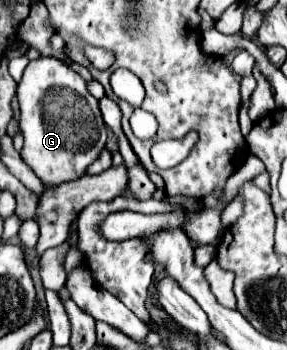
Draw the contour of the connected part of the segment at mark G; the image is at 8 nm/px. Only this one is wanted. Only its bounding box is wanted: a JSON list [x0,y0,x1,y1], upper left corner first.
[17,56,107,188]

